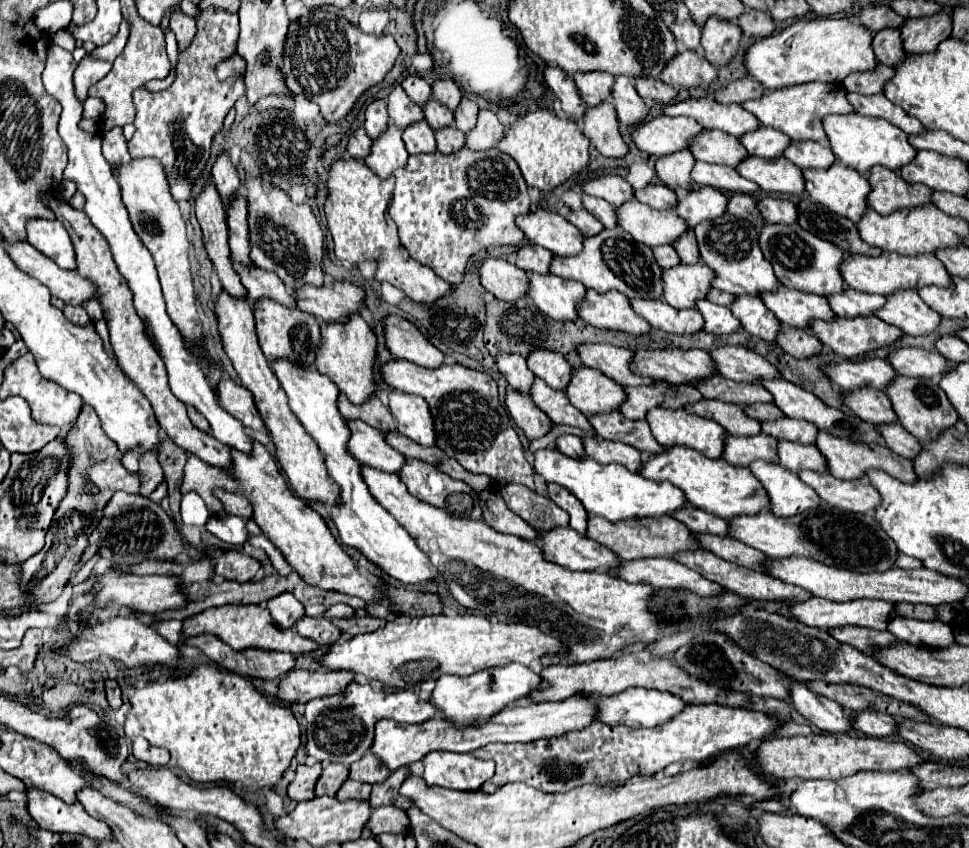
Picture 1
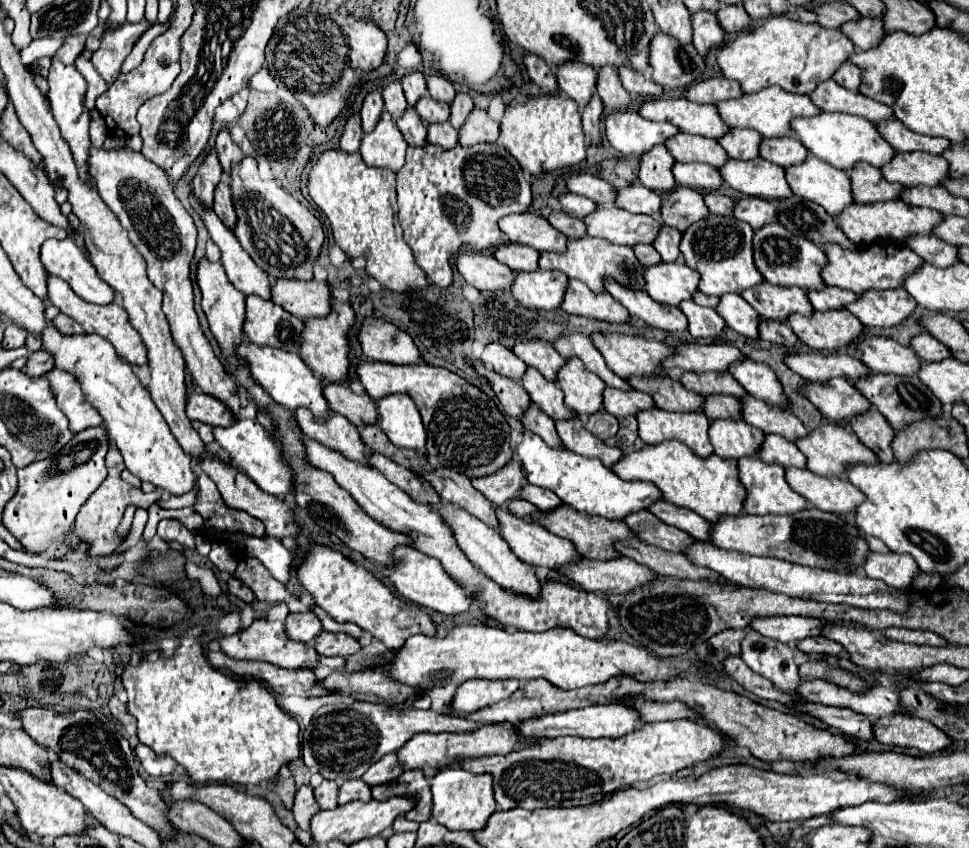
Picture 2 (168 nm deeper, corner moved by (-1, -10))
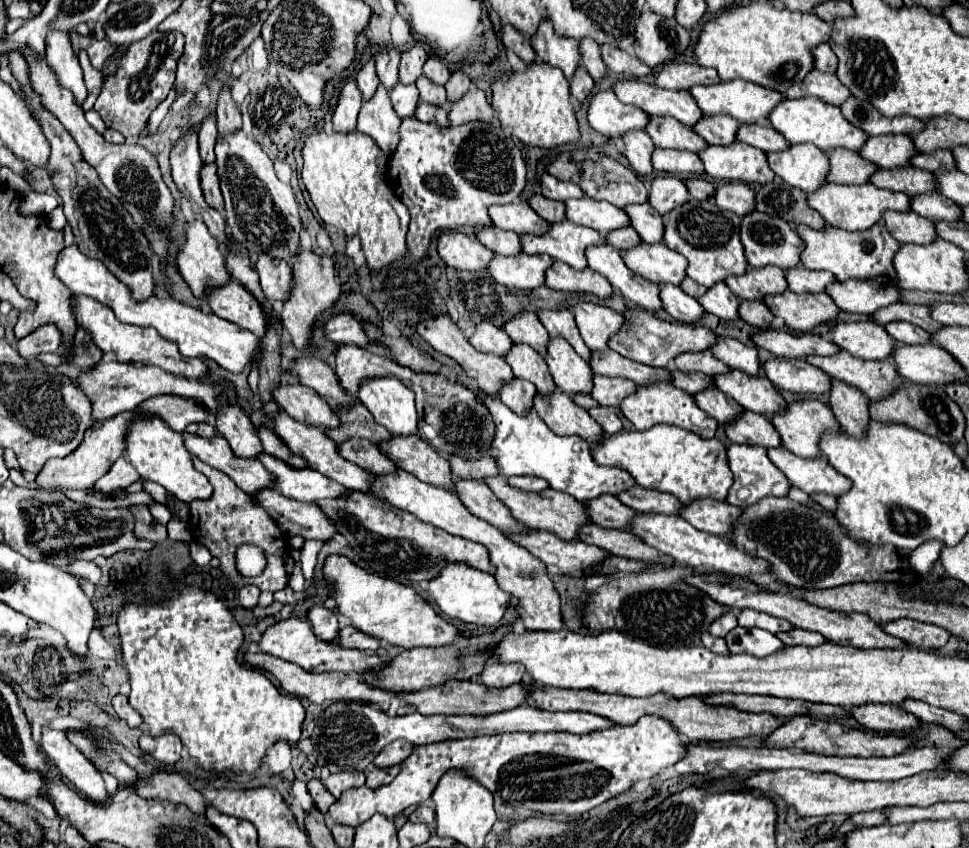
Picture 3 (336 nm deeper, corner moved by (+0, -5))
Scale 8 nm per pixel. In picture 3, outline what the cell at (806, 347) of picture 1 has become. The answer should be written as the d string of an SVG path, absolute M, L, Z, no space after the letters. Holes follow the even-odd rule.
M741 300L739 302L739 314L745 322L749 322L751 326L761 328L761 330L765 330L773 320L773 314L759 300Z

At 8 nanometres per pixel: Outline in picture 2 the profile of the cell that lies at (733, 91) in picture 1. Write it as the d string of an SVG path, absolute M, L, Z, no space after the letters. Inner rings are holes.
M714 77L714 79L704 79L700 83L694 83L688 89L686 99L694 101L694 103L702 103L702 105L714 105L720 101L738 99L742 95L744 95L744 91L740 89L740 85L736 81L730 81L724 77Z

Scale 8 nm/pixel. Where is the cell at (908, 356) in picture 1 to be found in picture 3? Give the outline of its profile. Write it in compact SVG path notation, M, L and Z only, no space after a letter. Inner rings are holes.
M839 322L831 328L831 340L841 350L863 360L885 360L895 350L891 336L875 322Z

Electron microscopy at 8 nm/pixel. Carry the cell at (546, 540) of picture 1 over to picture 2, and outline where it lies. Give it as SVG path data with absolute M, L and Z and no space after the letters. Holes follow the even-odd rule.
M504 505L502 507L496 507L496 515L498 515L498 521L500 521L500 535L510 545L512 553L518 559L522 559L524 563L528 563L528 565L556 569L556 567L560 567L560 563L568 563L568 559L580 559L582 557L576 551L576 547L572 545L572 541L568 541L564 537L558 537L558 535L546 531L542 525L532 525L526 519L514 517L512 513L508 513L508 509Z

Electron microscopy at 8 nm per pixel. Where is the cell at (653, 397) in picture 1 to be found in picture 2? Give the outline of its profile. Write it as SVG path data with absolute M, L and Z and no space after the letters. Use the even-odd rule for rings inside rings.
M606 387L604 389L604 409L614 417L628 417L636 415L638 411L652 409L654 399L648 393L642 391L620 391Z

